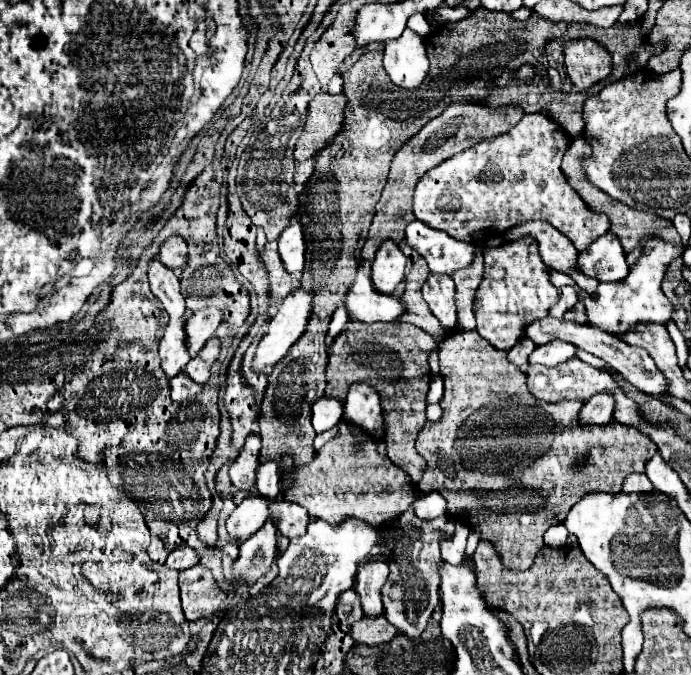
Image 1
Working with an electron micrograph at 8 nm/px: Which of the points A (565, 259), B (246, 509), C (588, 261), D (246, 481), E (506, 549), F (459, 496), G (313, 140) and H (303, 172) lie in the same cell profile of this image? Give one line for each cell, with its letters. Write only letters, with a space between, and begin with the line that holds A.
A
B
C
D
E F
G
H

